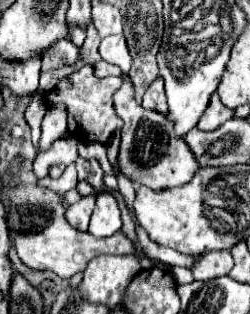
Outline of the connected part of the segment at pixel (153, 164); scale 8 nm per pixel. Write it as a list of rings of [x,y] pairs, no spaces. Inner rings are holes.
[[[122,74],[122,86],[116,90],[112,100],[114,100],[114,110],[124,120],[120,154],[118,154],[114,172],[122,170],[122,174],[128,180],[140,186],[148,186],[152,190],[168,190],[168,188],[176,188],[190,182],[198,170],[198,164],[192,152],[188,150],[184,140],[174,136],[172,122],[166,116],[152,110],[144,110],[140,104],[136,104],[134,90],[126,74]]]

